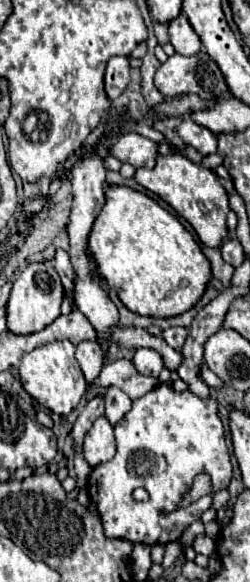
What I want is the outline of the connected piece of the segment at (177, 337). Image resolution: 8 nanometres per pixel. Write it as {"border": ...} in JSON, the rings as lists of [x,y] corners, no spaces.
{"border":[[[173,326],[173,328],[165,328],[163,330],[163,340],[173,348],[173,350],[181,350],[183,348],[183,342],[187,338],[189,330],[187,328],[181,328],[181,326]]]}

